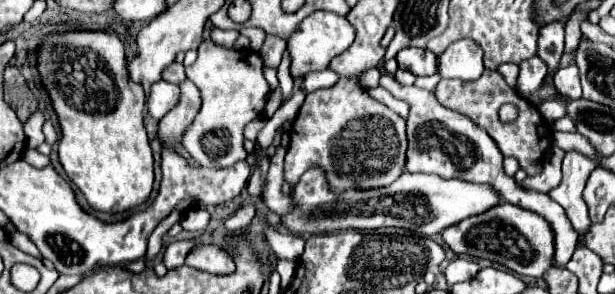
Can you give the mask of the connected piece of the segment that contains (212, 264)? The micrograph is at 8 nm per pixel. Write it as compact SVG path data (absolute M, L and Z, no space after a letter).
M196 244L188 256L186 256L186 264L210 274L230 274L234 272L234 260L232 256L216 244Z

